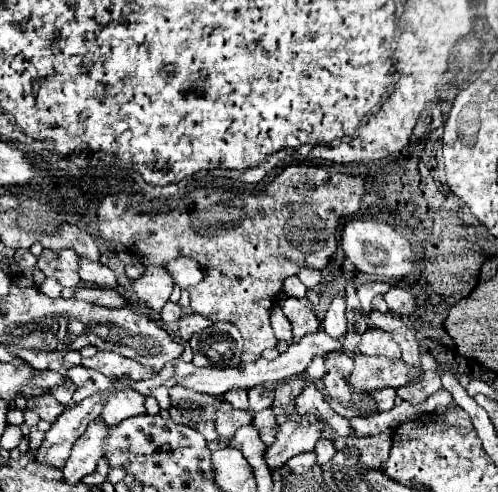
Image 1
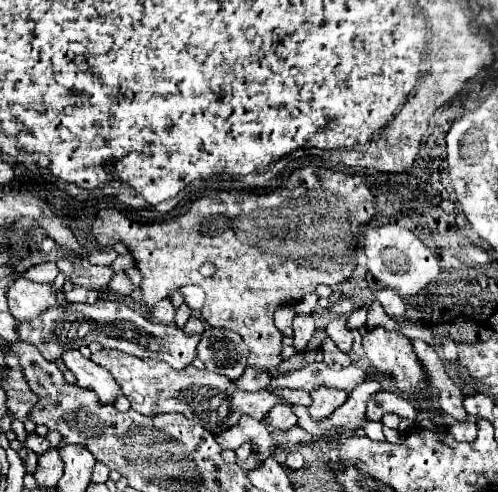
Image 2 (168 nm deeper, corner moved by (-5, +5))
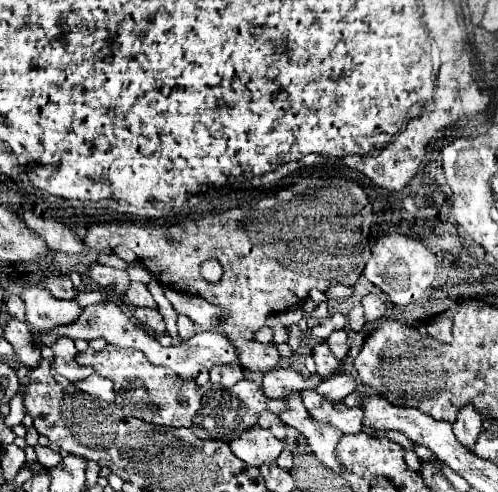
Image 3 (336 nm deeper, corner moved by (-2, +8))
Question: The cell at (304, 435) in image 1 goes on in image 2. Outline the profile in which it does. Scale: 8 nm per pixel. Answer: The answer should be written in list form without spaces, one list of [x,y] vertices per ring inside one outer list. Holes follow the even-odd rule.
[[[323,387],[323,389],[319,389],[319,391],[313,391],[311,397],[313,397],[313,405],[309,407],[311,417],[313,417],[313,419],[325,419],[325,417],[329,417],[337,407],[341,407],[341,405],[347,401],[349,393],[347,393],[347,391],[337,391],[337,389],[325,389],[325,387]]]

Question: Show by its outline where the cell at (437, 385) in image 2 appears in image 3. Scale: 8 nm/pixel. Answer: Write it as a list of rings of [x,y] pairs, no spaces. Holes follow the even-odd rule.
[[[464,404],[454,422],[454,434],[458,442],[470,448],[476,442],[476,436],[482,432],[482,428],[482,416],[476,412],[472,404]]]

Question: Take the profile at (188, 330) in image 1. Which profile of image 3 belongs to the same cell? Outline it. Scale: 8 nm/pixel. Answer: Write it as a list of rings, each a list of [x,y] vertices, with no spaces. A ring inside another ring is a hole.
[[[178,316],[178,334],[182,340],[188,340],[196,334],[196,326],[188,316]]]

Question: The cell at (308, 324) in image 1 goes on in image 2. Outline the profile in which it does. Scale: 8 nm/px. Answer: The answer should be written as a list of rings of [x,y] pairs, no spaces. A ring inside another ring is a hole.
[[[296,314],[293,320],[293,329],[295,329],[295,335],[293,335],[295,349],[305,351],[309,339],[313,337],[316,331],[315,322],[311,314]]]

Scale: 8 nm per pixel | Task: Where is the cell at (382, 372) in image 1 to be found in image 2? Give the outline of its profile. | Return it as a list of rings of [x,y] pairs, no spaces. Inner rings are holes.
[[[309,363],[309,365],[303,365],[301,369],[271,377],[269,385],[271,385],[271,389],[305,389],[309,393],[319,387],[351,391],[365,379],[367,379],[367,375],[353,363],[349,367]]]

